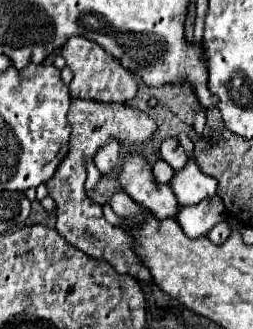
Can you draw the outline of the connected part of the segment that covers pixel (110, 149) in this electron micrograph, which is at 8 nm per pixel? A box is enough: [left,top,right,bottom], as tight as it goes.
[94,143,120,175]

